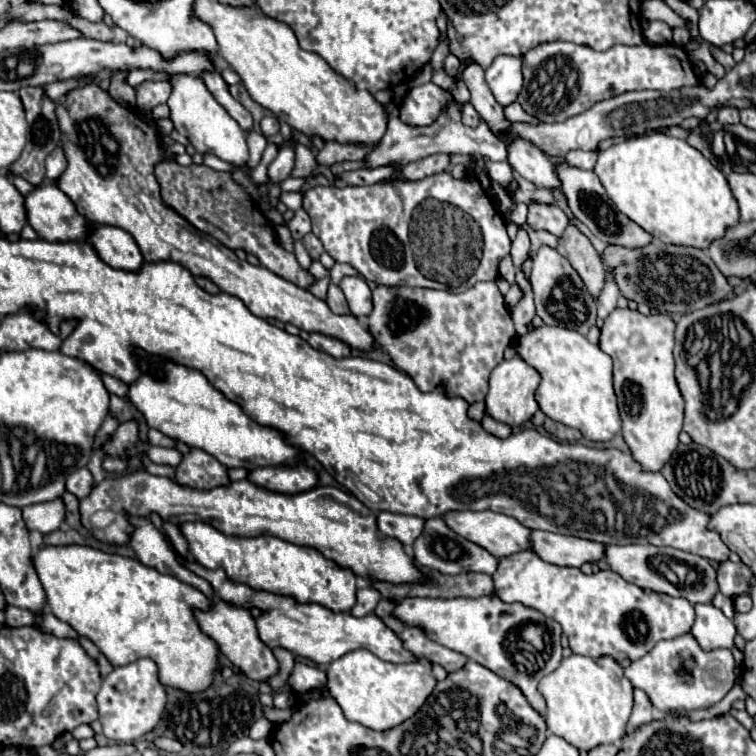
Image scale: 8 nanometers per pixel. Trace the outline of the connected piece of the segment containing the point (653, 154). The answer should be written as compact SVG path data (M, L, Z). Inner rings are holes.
M655 133L611 145L599 153L593 171L615 207L663 243L707 249L727 227L739 223L737 201L725 175L683 139Z

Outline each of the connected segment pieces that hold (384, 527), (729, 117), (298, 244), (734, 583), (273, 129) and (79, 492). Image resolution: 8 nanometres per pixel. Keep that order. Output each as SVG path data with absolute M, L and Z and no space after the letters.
M379 513L377 515L379 531L387 537L397 537L405 547L411 547L413 541L421 535L425 519L403 513Z
M725 107L719 111L719 117L717 117L719 123L723 125L731 125L731 123L739 123L739 111L735 107Z
M294 241L294 254L296 255L296 258L301 267L305 270L308 270L310 264L312 263L312 259L310 258L310 255L301 241Z
M725 561L725 563L721 563L719 569L717 569L717 585L719 585L719 591L721 591L725 597L745 593L747 587L749 587L751 577L753 577L751 569L749 569L747 565L743 565L741 561L739 561L739 563Z
M263 117L261 119L261 133L263 137L273 137L279 133L279 123L275 117Z
M77 469L75 473L71 473L71 477L67 477L67 491L71 491L73 495L77 495L79 499L87 497L93 489L93 477L89 473L89 469Z

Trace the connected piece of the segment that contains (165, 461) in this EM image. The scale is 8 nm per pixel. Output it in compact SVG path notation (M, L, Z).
M149 445L147 457L149 457L153 463L161 463L161 465L177 465L181 453L179 453L177 449L165 449L165 447Z

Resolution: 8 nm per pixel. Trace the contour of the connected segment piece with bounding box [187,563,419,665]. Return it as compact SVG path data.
M187 563L187 565L191 565L191 569L195 569L195 573L199 573L199 577L211 581L215 593L219 593L219 597L223 597L223 601L235 601L235 605L243 605L245 609L259 607L261 611L265 611L265 615L257 617L255 621L261 641L271 649L285 647L293 655L311 659L317 665L327 665L327 663L331 663L331 661L339 659L341 655L355 651L355 649L367 649L373 655L377 655L379 659L389 661L389 663L419 661L417 657L413 657L411 651L407 651L403 647L403 641L397 637L397 633L393 629L389 629L373 613L365 615L365 617L351 617L351 613L333 613L331 609L327 609L323 605L315 605L315 603L301 605L289 597L253 591L251 587L227 581L223 569L209 571L209 569L203 569L201 565L195 565L195 563Z

